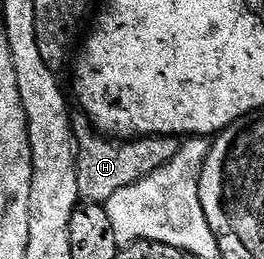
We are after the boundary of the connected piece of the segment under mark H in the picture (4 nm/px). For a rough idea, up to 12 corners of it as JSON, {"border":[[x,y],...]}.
{"border":[[73,119],[78,193],[104,204],[164,168],[174,136],[111,140]]}

